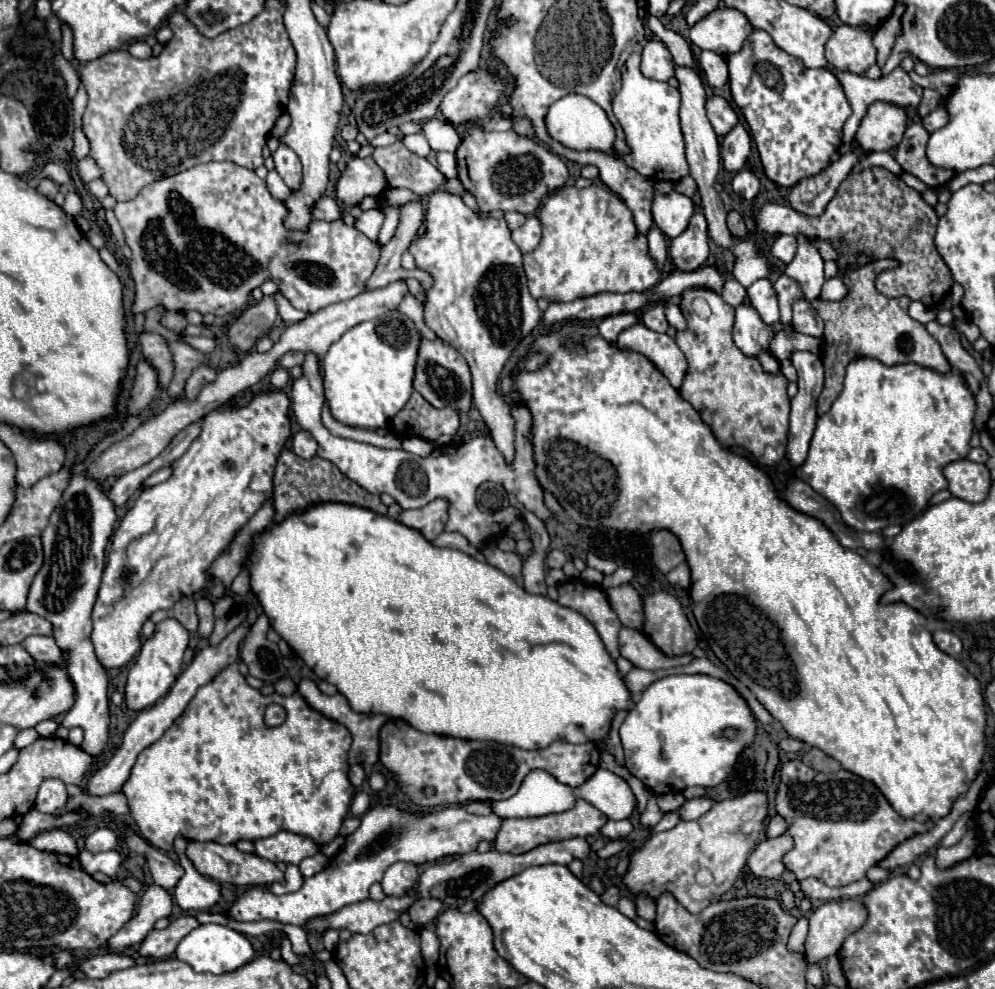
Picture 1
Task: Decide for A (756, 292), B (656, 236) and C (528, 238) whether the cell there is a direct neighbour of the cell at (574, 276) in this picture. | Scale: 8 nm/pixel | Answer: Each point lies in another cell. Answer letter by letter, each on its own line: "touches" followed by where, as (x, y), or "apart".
A: apart
B: touches (651, 255)
C: touches (541, 234)

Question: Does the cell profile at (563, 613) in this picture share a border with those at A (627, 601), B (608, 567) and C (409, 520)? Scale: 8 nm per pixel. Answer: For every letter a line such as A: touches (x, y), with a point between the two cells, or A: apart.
A: apart
B: apart
C: touches (415, 530)

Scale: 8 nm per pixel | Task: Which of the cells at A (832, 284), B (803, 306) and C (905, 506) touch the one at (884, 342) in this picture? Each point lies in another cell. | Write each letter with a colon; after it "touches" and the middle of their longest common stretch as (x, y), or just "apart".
A: touches (837, 299)
B: touches (818, 317)
C: touches (883, 364)

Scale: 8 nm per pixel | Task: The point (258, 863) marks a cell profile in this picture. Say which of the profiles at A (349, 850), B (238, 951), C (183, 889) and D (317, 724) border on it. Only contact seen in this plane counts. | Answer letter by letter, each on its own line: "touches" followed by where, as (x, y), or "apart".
A: touches (256, 885)
B: apart
C: touches (197, 869)
D: touches (210, 840)

